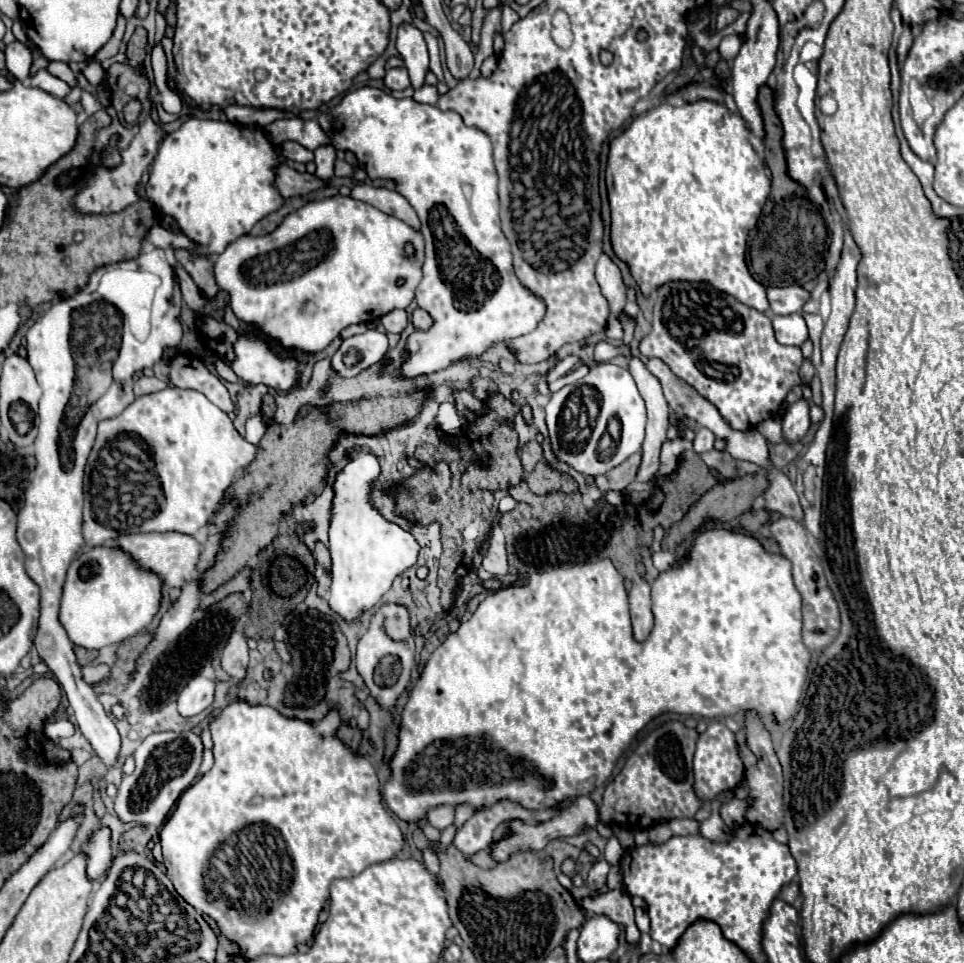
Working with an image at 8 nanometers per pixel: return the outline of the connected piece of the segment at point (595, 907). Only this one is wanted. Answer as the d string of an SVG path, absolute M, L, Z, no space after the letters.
M613 890L613 892L597 894L597 896L591 896L591 898L583 898L583 908L589 914L603 914L611 922L623 926L625 938L631 944L637 944L639 942L639 930L635 926L633 906L631 906L631 900L629 900L627 892Z

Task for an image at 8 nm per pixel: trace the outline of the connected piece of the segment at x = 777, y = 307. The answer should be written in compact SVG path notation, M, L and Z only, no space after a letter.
M785 286L785 288L767 288L769 304L773 314L795 314L801 312L803 304L811 298L811 294L801 286Z

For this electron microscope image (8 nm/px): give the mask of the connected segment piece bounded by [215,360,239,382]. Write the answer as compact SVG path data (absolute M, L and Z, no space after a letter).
M217 360L215 362L215 368L217 368L217 374L219 374L219 378L223 378L223 380L227 380L227 382L239 382L239 378L235 376L235 372L229 368L229 364L225 364L223 360Z

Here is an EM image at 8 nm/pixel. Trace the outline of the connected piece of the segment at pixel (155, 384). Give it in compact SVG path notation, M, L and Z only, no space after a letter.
M143 376L143 378L137 380L137 384L139 384L139 388L143 390L143 394L151 394L151 392L157 392L157 390L163 390L163 388L165 388L165 382L157 380L155 376L153 376L153 378Z

